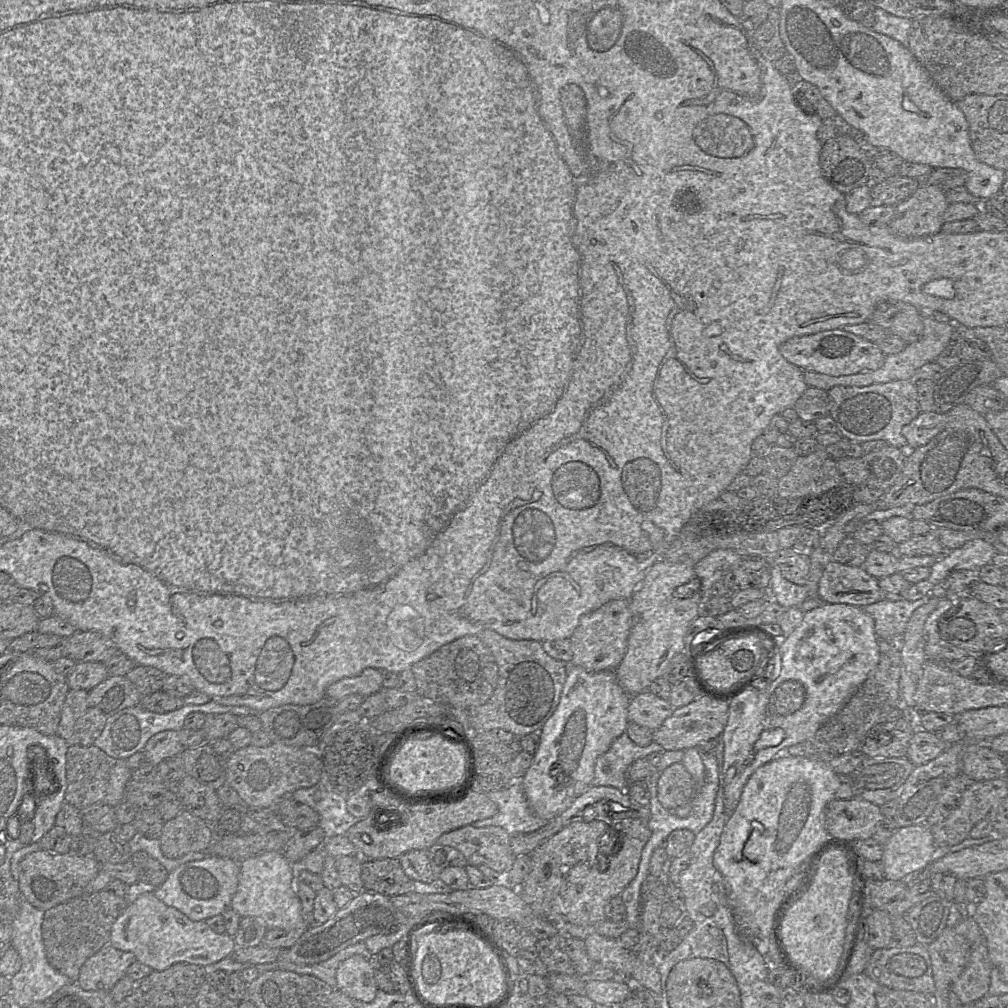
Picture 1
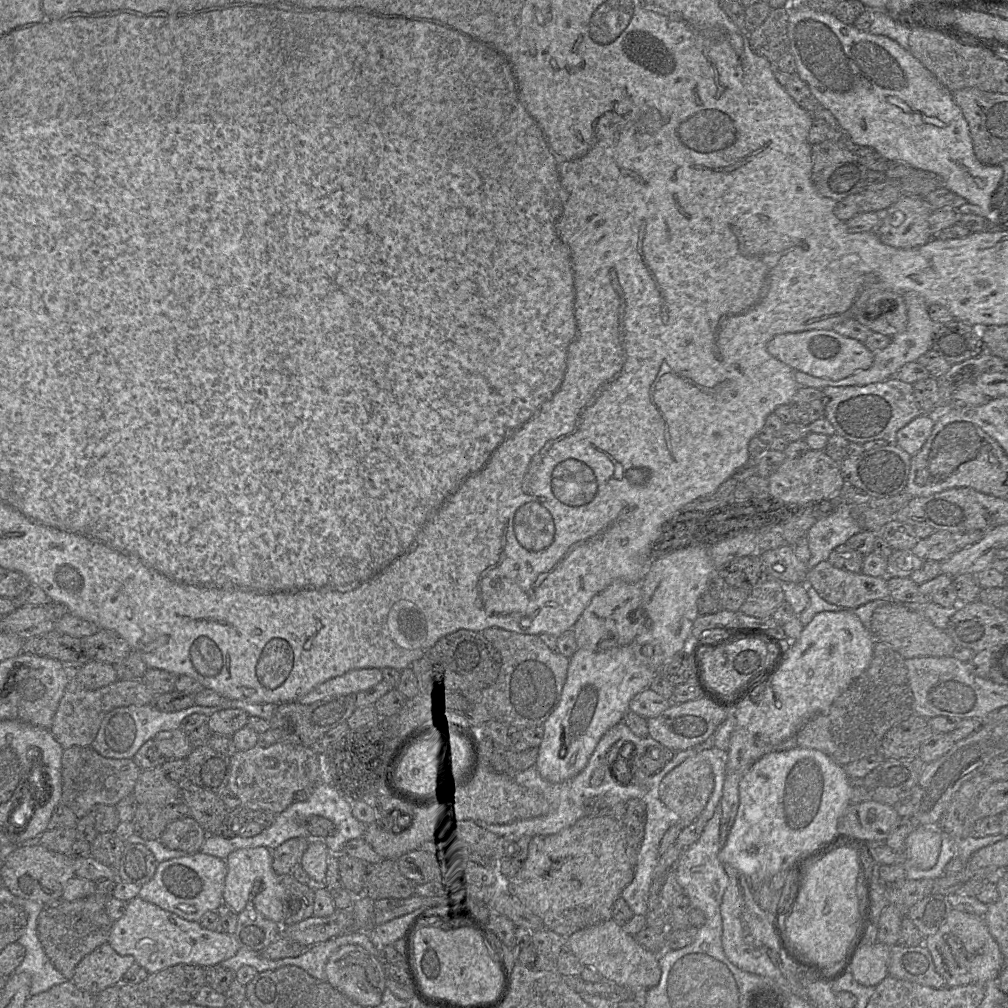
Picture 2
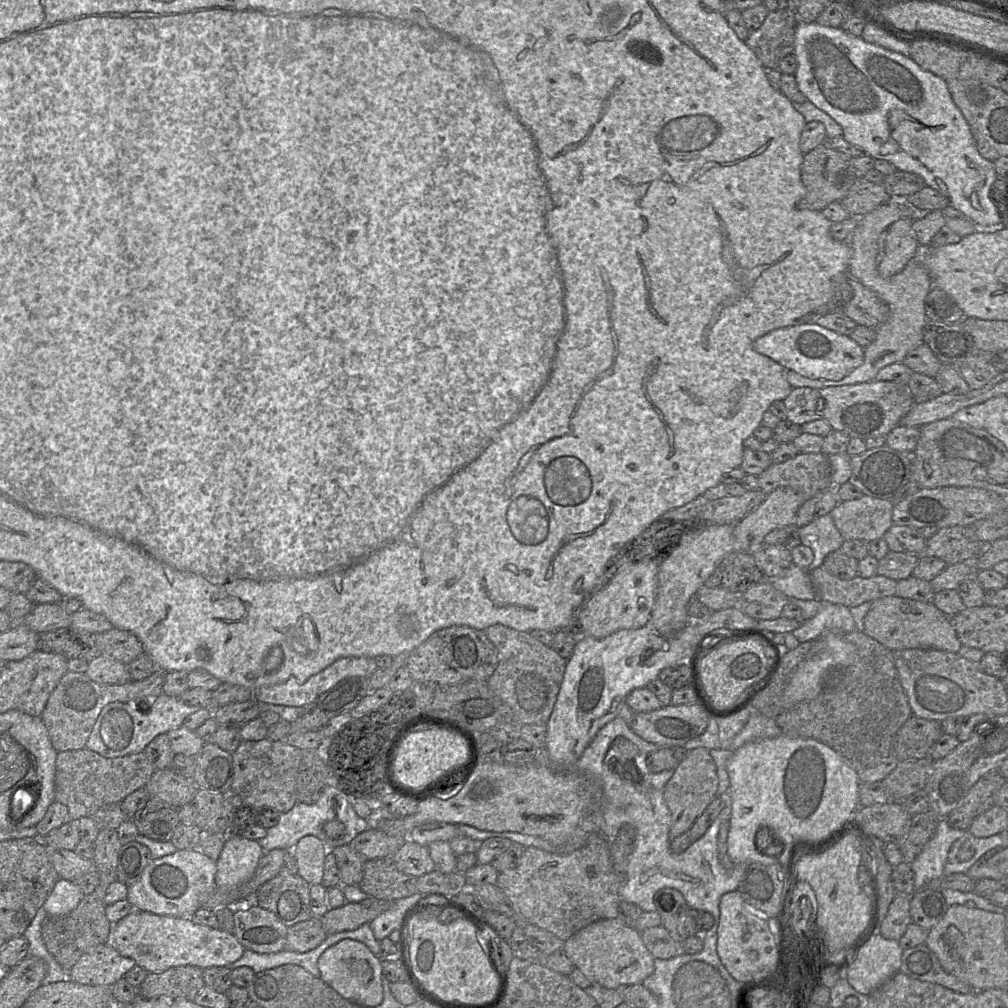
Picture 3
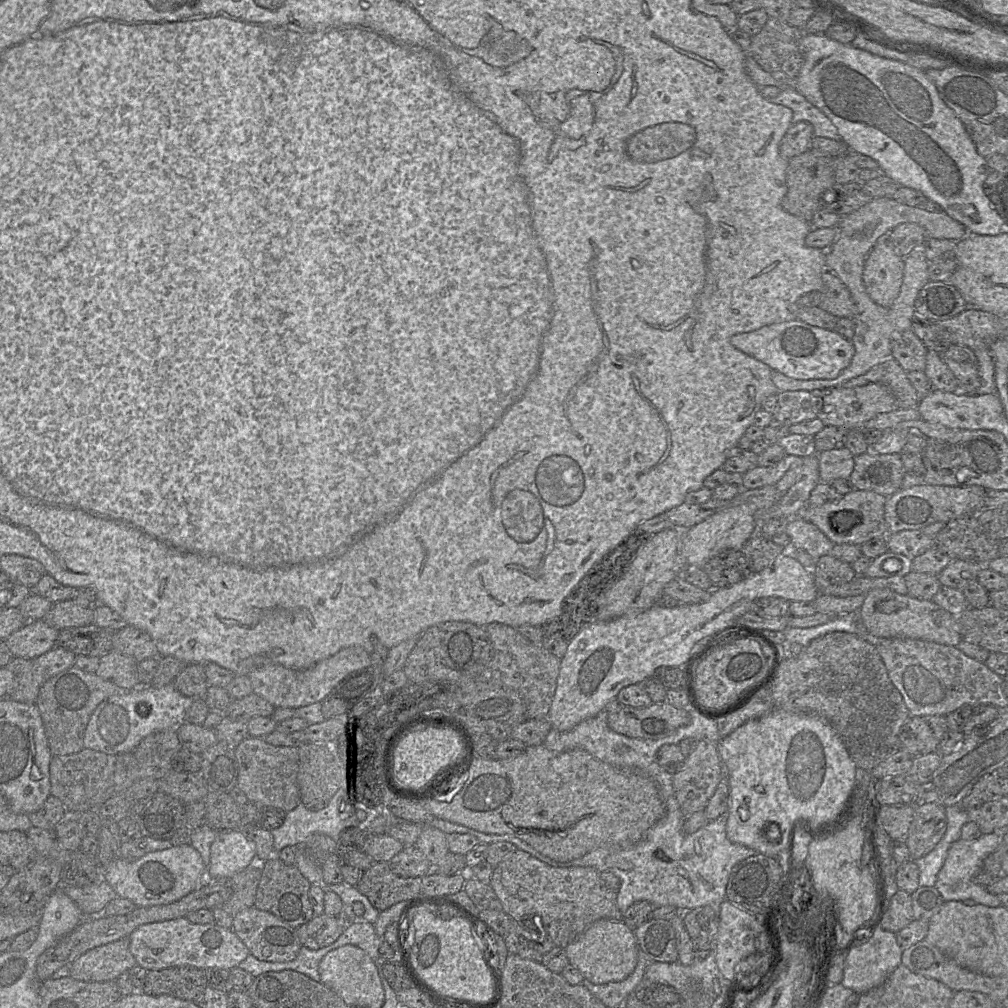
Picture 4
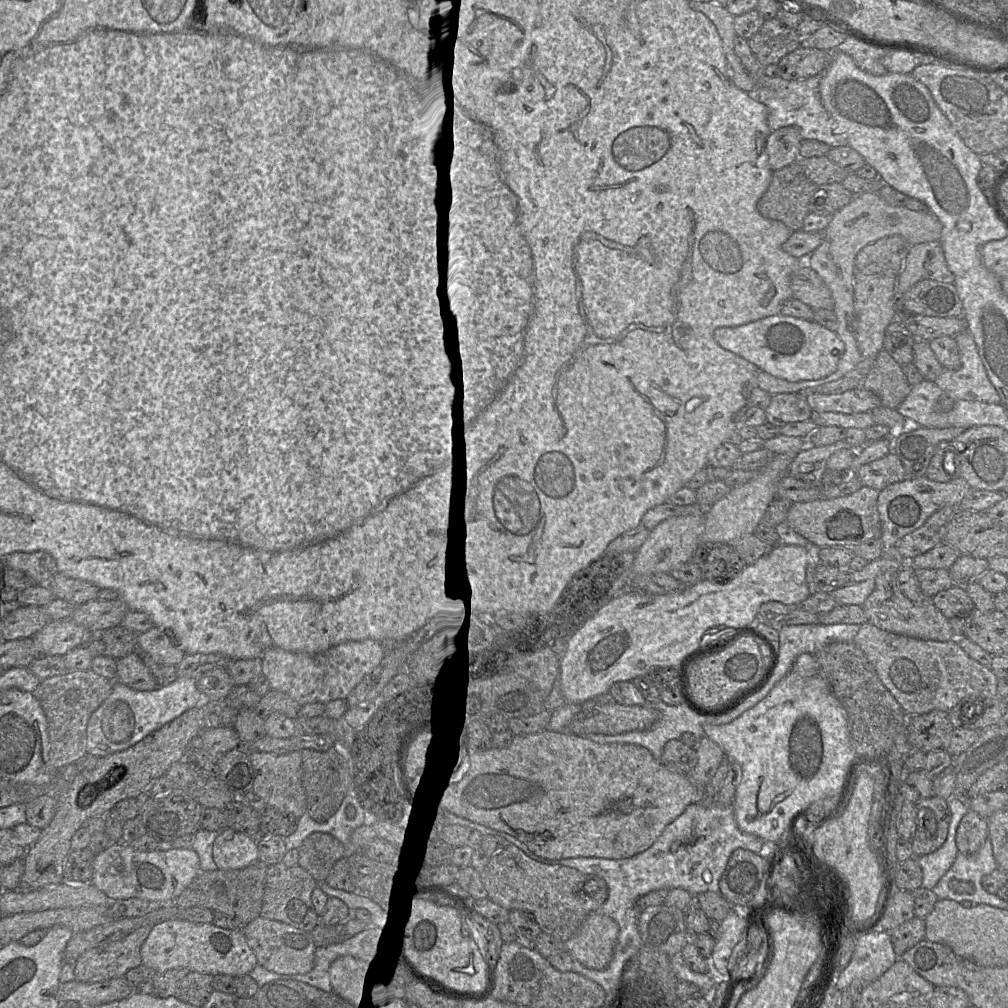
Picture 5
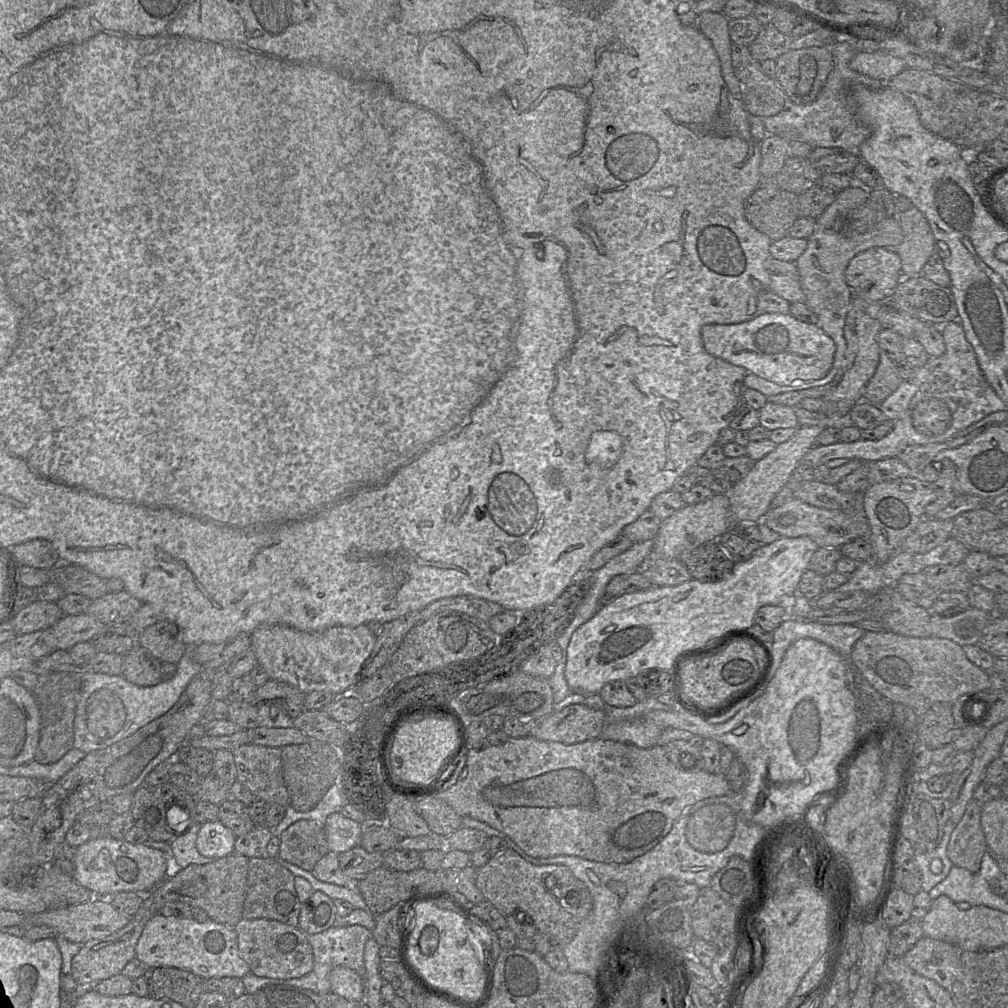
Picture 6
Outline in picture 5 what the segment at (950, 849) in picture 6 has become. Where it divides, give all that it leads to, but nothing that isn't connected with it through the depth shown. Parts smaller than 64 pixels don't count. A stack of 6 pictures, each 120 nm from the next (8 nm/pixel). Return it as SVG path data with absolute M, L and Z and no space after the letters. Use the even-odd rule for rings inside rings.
M969 810L961 819L956 831L958 852L964 855L976 853L987 838L987 818L973 810Z

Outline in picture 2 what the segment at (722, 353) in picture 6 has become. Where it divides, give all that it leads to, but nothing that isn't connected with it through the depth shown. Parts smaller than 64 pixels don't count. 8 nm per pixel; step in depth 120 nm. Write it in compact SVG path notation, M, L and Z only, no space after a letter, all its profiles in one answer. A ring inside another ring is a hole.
M812 329L788 332L774 336L767 344L768 352L789 365L815 377L840 380L853 373L868 369L874 361L874 352L857 339L843 336L833 329Z

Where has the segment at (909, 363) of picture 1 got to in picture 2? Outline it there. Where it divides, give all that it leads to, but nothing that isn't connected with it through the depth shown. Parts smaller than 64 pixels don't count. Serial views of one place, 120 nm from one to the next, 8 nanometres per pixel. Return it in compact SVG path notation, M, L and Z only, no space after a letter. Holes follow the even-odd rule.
M915 291L904 292L903 298L907 306L907 325L903 332L891 337L891 341L884 349L873 351L874 361L870 368L857 371L852 375L840 380L832 380L815 377L805 372L795 370L794 377L799 386L808 386L823 389L826 386L852 386L866 385L874 382L887 380L904 364L915 362L917 359L931 349L932 338L937 324L930 318L927 312L927 304L923 297Z

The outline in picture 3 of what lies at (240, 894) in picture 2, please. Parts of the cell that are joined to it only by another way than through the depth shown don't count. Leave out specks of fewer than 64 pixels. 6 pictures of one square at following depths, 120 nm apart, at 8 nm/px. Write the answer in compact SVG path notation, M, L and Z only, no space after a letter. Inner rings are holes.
M228 835L216 861L216 886L231 887L250 880L265 853L258 841Z

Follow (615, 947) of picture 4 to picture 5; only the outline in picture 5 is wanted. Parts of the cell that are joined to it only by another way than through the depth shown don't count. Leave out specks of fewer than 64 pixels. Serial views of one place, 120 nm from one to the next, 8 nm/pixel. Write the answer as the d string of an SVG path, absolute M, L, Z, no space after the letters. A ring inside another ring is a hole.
M601 912L590 913L576 934L566 943L566 950L582 965L604 969L612 959L619 926Z

